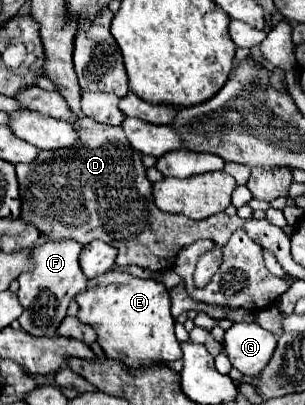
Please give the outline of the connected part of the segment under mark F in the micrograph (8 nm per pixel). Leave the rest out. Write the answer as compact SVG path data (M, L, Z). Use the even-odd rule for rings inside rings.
M63 239L63 241L47 241L31 249L33 271L25 271L19 275L19 301L23 305L23 315L19 317L21 327L31 335L47 335L53 337L59 323L65 317L69 301L75 299L79 291L87 287L87 277L81 271L79 255L83 251L83 243Z

